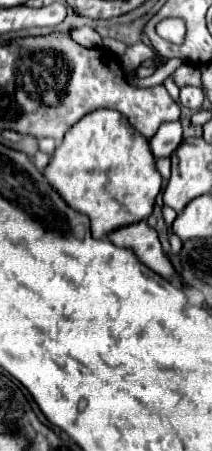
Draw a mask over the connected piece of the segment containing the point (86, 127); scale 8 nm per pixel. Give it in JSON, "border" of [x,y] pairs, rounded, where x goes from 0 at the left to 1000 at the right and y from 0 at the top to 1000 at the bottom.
{"border":[[[472,242],[387,259],[311,295],[208,375],[217,401],[358,472],[415,477],[453,530],[708,481],[726,441],[764,419],[736,353],[670,304],[557,246]]]}

